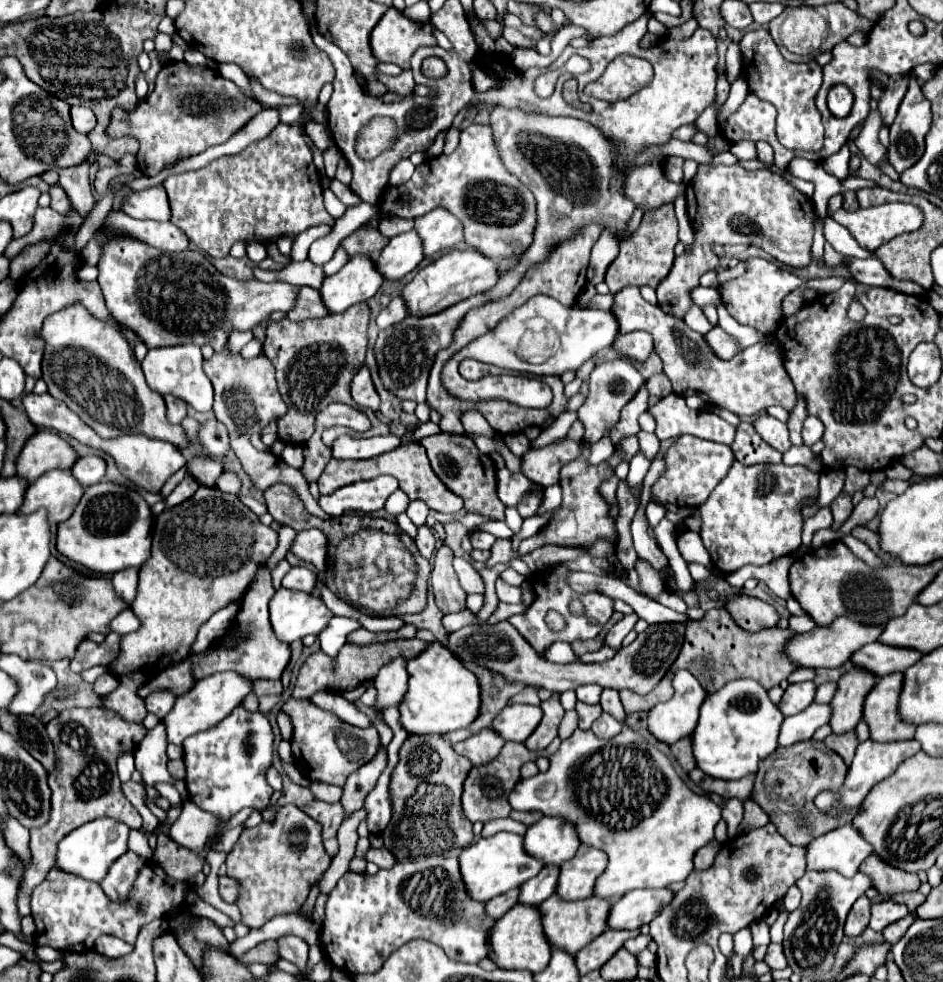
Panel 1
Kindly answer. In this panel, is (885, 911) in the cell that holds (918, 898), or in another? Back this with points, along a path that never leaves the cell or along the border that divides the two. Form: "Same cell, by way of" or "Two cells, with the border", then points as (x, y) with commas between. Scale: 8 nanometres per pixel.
Two cells, with the border (889, 898), (894, 902), (904, 903), (909, 908), (910, 914)

